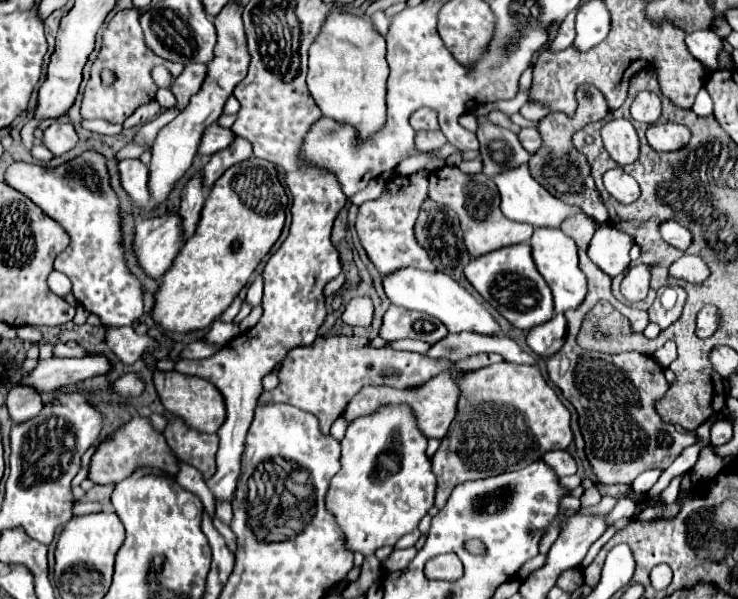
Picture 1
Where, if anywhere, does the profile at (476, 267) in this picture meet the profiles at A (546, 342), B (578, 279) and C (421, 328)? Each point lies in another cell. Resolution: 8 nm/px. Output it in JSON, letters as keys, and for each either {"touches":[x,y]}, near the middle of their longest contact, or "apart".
{"A":{"touches":[542,324]},"B":{"touches":[542,276]},"C":"apart"}

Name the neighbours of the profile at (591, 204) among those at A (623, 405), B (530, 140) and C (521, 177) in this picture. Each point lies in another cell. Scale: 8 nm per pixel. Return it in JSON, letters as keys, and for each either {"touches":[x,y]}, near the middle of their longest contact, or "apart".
{"A":{"touches":[587,215]},"B":{"touches":[541,140]},"C":{"touches":[550,192]}}

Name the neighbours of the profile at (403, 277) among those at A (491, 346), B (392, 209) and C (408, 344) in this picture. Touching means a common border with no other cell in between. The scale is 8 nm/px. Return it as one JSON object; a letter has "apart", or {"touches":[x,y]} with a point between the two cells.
{"A":{"touches":[475,332]},"B":{"touches":[408,266]},"C":"apart"}

